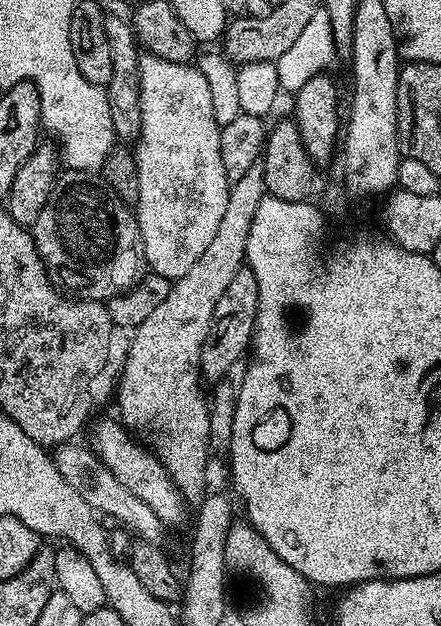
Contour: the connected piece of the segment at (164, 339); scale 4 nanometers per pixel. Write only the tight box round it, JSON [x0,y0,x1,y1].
[117,165,267,504]

